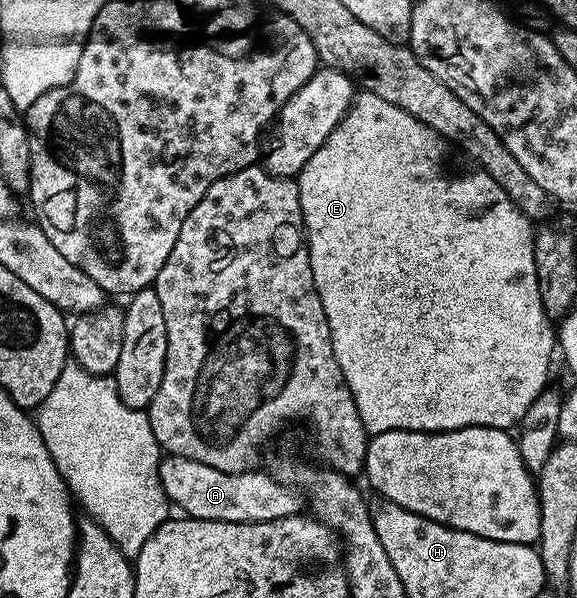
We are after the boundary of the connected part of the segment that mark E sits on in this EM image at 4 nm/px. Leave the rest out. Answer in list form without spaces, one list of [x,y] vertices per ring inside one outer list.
[[[360,92],[353,97],[352,107],[344,113],[344,119],[326,136],[326,144],[306,160],[306,164],[300,169],[298,181],[300,183],[300,207],[304,217],[304,233],[308,240],[308,255],[310,256],[310,268],[314,272],[314,288],[316,294],[322,300],[322,308],[326,312],[326,320],[330,324],[330,340],[334,344],[334,356],[338,360],[338,368],[342,368],[342,376],[354,396],[354,404],[358,404],[358,416],[362,416],[362,424],[368,429],[369,435],[390,432],[391,430],[427,430],[439,432],[441,430],[461,430],[467,426],[489,426],[499,430],[511,431],[523,423],[530,404],[549,385],[548,369],[552,366],[552,349],[557,349],[557,335],[554,333],[553,323],[550,321],[547,312],[542,308],[542,296],[538,292],[538,272],[534,268],[534,222],[527,218],[502,192],[502,188],[489,174],[485,174],[479,168],[472,168],[469,174],[460,174],[453,182],[448,182],[448,174],[440,167],[440,161],[444,158],[445,139],[426,124],[422,124],[410,112],[398,108],[398,104],[390,104],[390,100],[382,100],[382,96]]]

